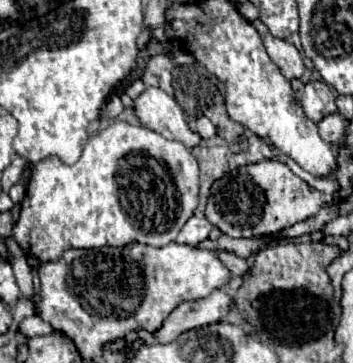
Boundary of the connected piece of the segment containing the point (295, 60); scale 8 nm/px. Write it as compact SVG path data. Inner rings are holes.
M256 19L256 21L252 21L252 23L254 23L254 27L258 29L258 33L262 35L264 47L266 47L270 59L272 59L272 61L278 65L278 69L282 71L282 75L284 75L286 79L302 77L304 65L302 65L302 55L300 55L300 51L298 51L292 43L288 43L288 41L284 41L284 39L278 39L278 37L272 37L270 31L268 31L268 27L266 27L260 19Z

